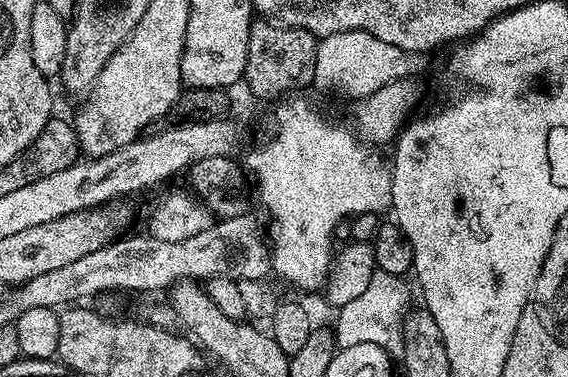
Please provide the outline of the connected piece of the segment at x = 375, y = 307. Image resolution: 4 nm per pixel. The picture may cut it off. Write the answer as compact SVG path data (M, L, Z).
M376 270L370 276L370 285L350 304L339 307L334 325L337 347L343 348L354 344L378 344L390 356L401 353L404 336L404 319L410 310L408 305L408 286L404 278L390 276L390 272Z

